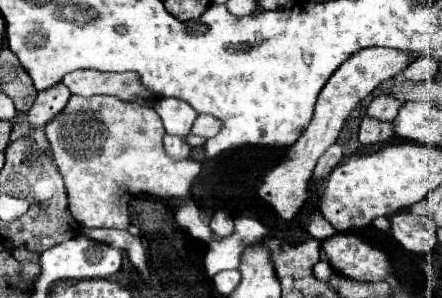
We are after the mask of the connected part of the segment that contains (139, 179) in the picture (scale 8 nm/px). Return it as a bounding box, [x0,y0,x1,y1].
[46,96,200,228]

